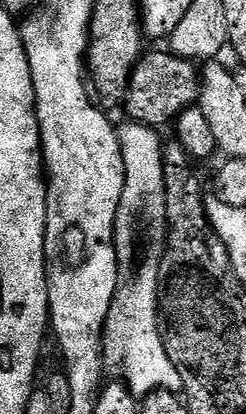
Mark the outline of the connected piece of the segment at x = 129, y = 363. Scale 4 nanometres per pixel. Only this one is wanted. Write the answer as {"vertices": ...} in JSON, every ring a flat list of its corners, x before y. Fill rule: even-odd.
{"vertices":[[144,263,140,272,117,290,104,326,102,354,109,368,120,367,119,378,128,384,133,395,143,397,152,391,183,392,182,377,162,345,159,323,159,292,156,290,158,266]]}

